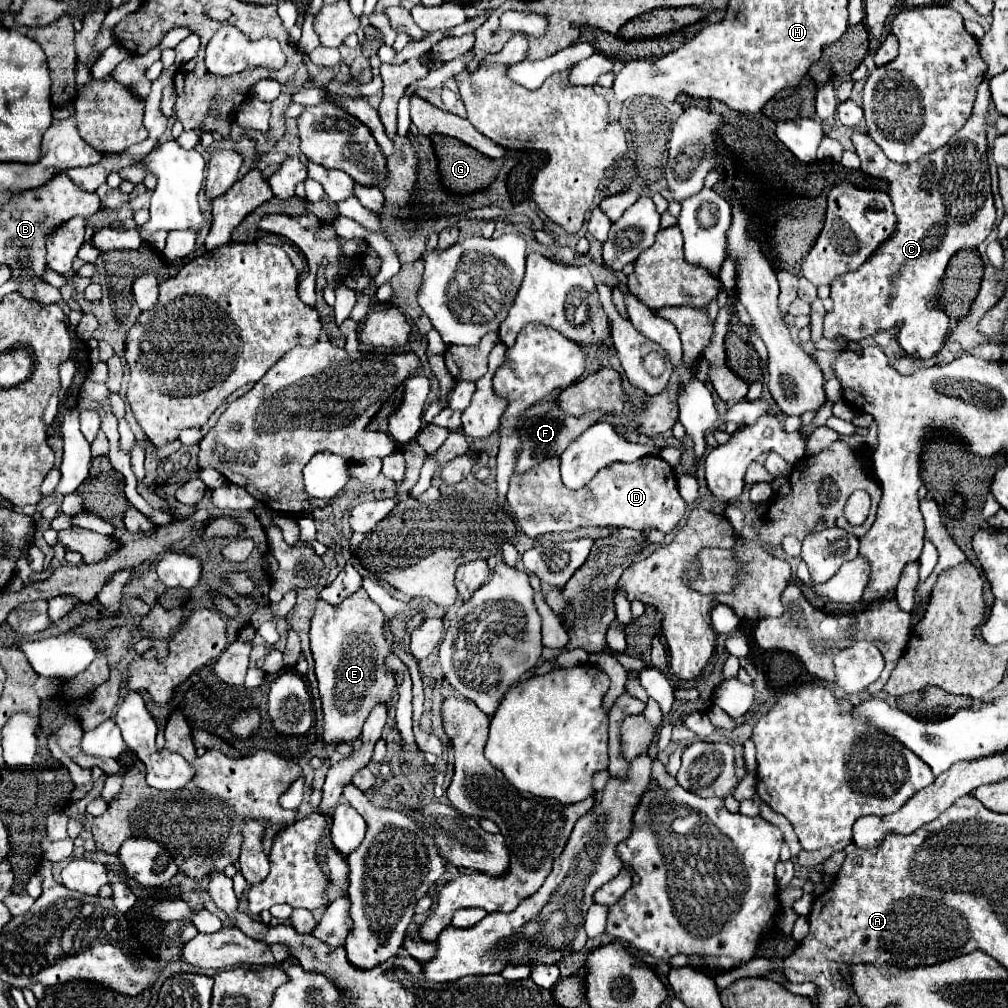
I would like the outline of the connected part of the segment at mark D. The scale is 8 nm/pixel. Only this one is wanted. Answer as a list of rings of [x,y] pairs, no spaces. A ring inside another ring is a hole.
[[[642,456],[636,462],[614,462],[602,468],[588,486],[570,490],[560,480],[560,460],[546,460],[534,472],[512,474],[508,490],[510,514],[522,532],[540,538],[556,532],[570,532],[582,526],[610,526],[634,530],[672,532],[686,514],[686,504],[678,494],[676,474],[658,456]]]

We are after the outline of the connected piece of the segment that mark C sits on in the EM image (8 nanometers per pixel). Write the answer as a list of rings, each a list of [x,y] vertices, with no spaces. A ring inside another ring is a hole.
[[[982,82],[966,128],[958,130],[946,146],[922,156],[914,164],[894,164],[868,134],[854,130],[852,144],[860,156],[862,172],[878,174],[888,180],[888,196],[892,198],[898,216],[898,228],[868,262],[832,282],[834,310],[824,318],[824,338],[834,340],[836,336],[842,336],[858,342],[876,332],[890,330],[892,324],[914,320],[914,332],[920,332],[914,336],[924,336],[926,332],[926,358],[932,358],[944,346],[948,336],[948,316],[940,308],[930,308],[938,298],[940,278],[948,260],[958,250],[984,242],[996,220],[986,158],[988,104],[988,82]]]

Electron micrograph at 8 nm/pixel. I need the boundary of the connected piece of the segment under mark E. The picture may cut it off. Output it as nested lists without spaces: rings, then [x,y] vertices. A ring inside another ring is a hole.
[[[364,588],[356,590],[354,594],[350,594],[346,600],[342,600],[336,606],[324,600],[318,600],[316,604],[316,612],[312,618],[312,628],[310,628],[310,648],[316,662],[318,688],[320,688],[322,708],[324,708],[324,742],[326,744],[336,746],[342,742],[356,740],[362,732],[362,724],[368,718],[370,710],[376,704],[384,704],[384,696],[392,696],[392,688],[396,686],[396,680],[388,678],[390,670],[386,668],[386,658],[392,654],[384,634],[386,622],[388,622],[386,614],[380,610],[376,602],[368,598]],[[346,646],[368,646],[368,648],[364,654],[346,654]]]

